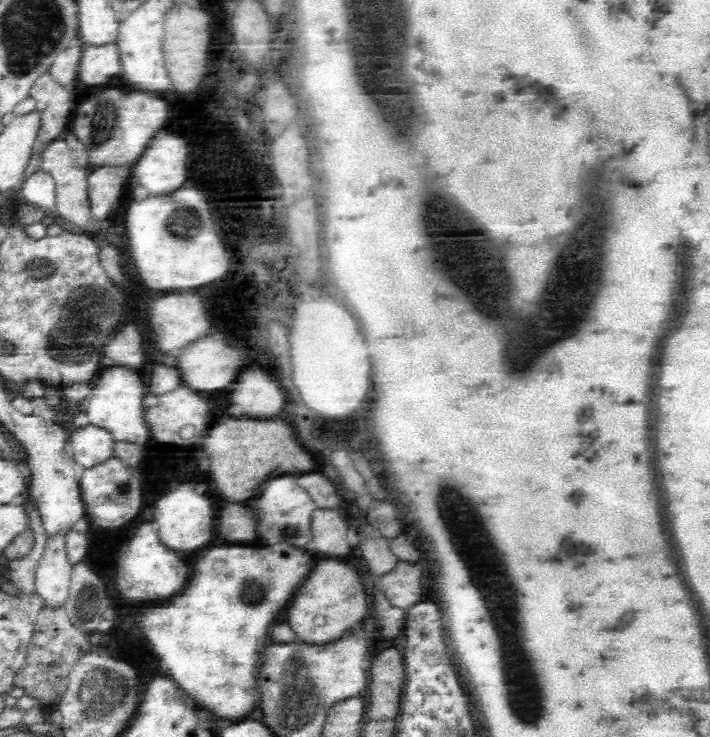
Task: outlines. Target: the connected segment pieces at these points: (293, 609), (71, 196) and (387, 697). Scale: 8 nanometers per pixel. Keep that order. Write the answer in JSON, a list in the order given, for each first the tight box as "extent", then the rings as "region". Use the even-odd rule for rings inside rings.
[{"extent":[286,560,369,644],"region":[[[322,560],[300,588],[293,594],[286,608],[286,622],[306,644],[330,644],[350,632],[352,626],[369,616],[367,594],[368,587],[363,586],[360,576],[352,566],[338,560]]]},{"extent":[39,140,90,230],"region":[[[51,140],[41,151],[39,160],[39,170],[47,172],[55,182],[55,208],[50,212],[56,212],[58,216],[66,218],[72,222],[74,228],[84,228],[88,230],[90,222],[90,207],[87,195],[87,180],[90,169],[82,168],[76,165],[72,157],[71,148],[68,141]],[[80,224],[80,226],[78,226]]]},{"extent":[363,648,405,720],"region":[[[386,648],[369,660],[369,678],[364,694],[368,696],[363,712],[365,720],[392,720],[398,714],[405,678],[402,657],[396,648]]]}]

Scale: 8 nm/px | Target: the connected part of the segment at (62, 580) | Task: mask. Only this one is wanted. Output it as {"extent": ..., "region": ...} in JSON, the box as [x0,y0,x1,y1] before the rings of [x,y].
{"extent":[35,534,73,608],"region":[[[56,534],[47,538],[45,554],[35,570],[35,591],[48,608],[63,608],[68,600],[73,566],[66,557],[65,536]]]}

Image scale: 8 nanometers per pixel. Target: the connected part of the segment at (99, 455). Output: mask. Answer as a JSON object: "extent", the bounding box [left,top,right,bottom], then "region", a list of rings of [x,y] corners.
{"extent":[68,424,115,471],"region":[[[93,424],[71,428],[68,442],[73,447],[73,459],[80,471],[112,458],[115,447],[115,440],[110,432]]]}

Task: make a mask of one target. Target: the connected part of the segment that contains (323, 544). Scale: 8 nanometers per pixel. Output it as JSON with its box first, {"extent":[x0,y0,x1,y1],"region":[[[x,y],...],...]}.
{"extent":[312,509,352,556],"region":[[[336,509],[312,511],[312,544],[316,552],[326,556],[346,556],[352,548],[348,544],[350,525]]]}

